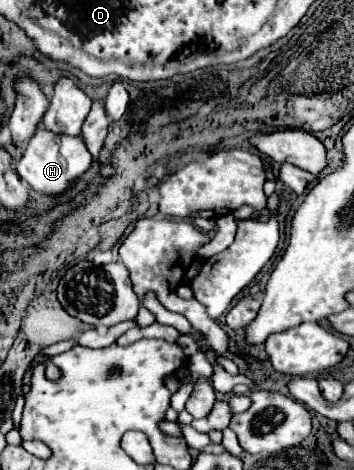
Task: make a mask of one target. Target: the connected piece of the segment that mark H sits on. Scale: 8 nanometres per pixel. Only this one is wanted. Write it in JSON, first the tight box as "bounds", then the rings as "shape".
{"bounds":[17,130,93,196],"shape":[[[37,130],[37,136],[33,136],[33,140],[29,140],[29,144],[23,152],[23,158],[19,160],[17,174],[35,192],[41,192],[47,196],[61,196],[91,168],[91,162],[93,160],[89,156],[81,136],[69,138],[69,136],[57,136],[53,132]]]}

